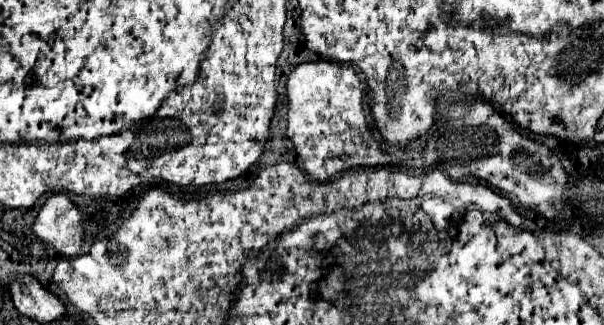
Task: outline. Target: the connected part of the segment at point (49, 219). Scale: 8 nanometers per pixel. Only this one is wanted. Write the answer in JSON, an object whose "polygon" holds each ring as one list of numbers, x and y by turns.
{"polygon":[[65,194,51,196,41,208,33,232,63,256,77,256,83,242,83,216]]}

